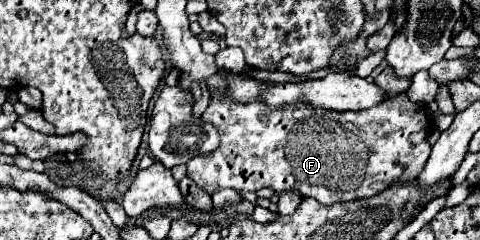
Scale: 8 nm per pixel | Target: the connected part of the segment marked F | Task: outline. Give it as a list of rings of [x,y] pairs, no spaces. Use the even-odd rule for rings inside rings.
[[[211,77],[207,81],[207,87],[211,91],[211,101],[209,101],[209,107],[205,109],[203,113],[203,121],[209,121],[213,125],[217,125],[217,131],[219,131],[219,137],[221,137],[221,145],[215,153],[209,153],[209,155],[197,155],[193,157],[189,163],[187,163],[187,175],[201,187],[205,189],[209,195],[219,191],[219,189],[225,189],[225,187],[231,187],[231,189],[247,189],[247,191],[259,191],[263,187],[269,187],[277,193],[289,193],[295,189],[295,193],[299,193],[301,197],[313,197],[317,201],[321,201],[323,205],[335,205],[335,203],[343,203],[343,201],[351,201],[351,199],[365,199],[365,197],[373,197],[381,191],[385,191],[391,183],[395,181],[407,181],[407,179],[415,179],[417,173],[421,173],[421,169],[425,167],[425,161],[429,159],[429,153],[431,153],[431,145],[427,143],[427,135],[429,135],[429,129],[431,129],[431,119],[427,115],[427,109],[423,105],[417,105],[417,103],[411,103],[407,99],[405,93],[397,95],[395,97],[395,105],[379,105],[379,107],[371,107],[371,109],[365,109],[365,111],[329,111],[329,109],[317,109],[317,107],[311,107],[311,105],[285,105],[283,109],[269,109],[269,105],[263,105],[263,101],[247,101],[247,103],[239,103],[239,101],[233,101],[231,97],[227,97],[225,93],[225,77]]]

